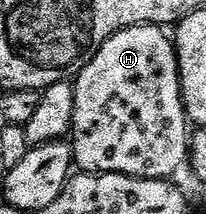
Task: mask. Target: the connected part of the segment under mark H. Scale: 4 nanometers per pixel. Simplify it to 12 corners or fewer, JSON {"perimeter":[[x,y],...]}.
{"perimeter":[[134,25],[42,90],[32,146],[84,173],[188,164],[179,56]]}

